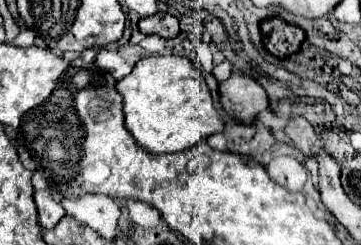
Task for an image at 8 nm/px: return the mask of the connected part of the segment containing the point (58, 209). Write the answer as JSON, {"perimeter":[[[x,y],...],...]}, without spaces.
{"perimeter":[[[47,189],[35,191],[35,205],[37,205],[37,213],[39,213],[39,225],[43,229],[53,229],[57,225],[57,221],[65,215],[65,209],[51,197],[51,193]]]}

